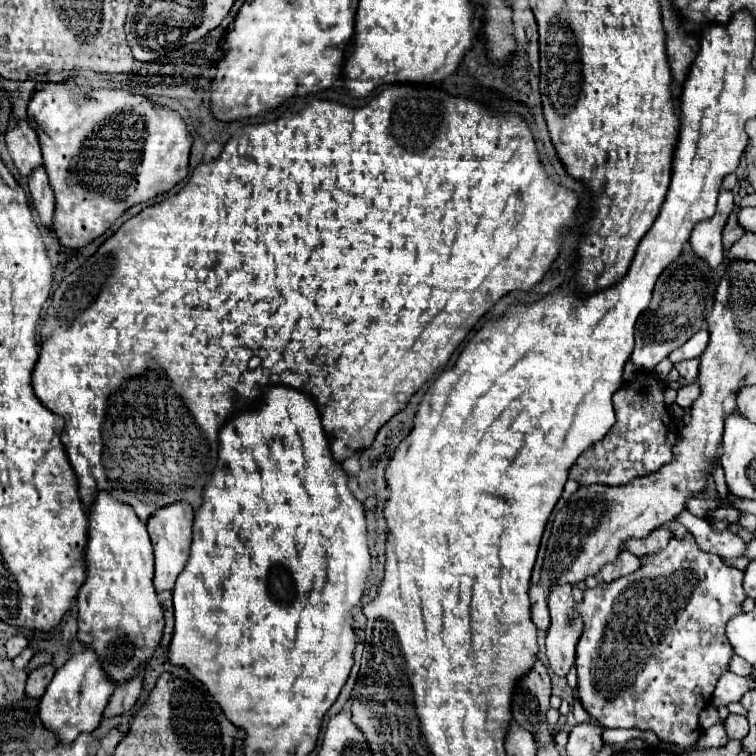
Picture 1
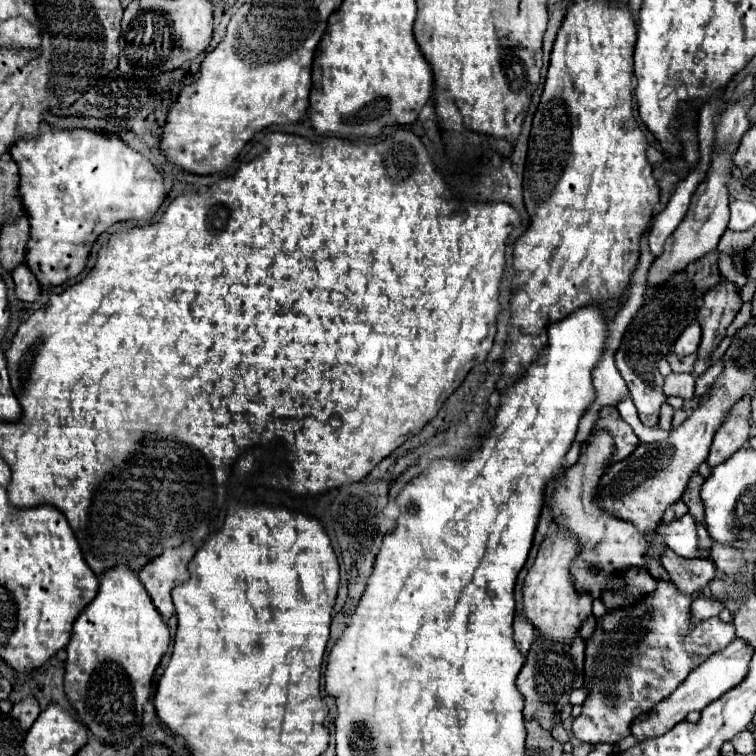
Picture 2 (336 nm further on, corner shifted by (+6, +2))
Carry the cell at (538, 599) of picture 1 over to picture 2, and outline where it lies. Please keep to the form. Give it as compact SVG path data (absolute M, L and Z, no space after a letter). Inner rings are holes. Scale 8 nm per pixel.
M518 616L514 620L514 642L522 656L526 656L526 652L530 650L532 640L534 640L534 626L526 620L526 616Z

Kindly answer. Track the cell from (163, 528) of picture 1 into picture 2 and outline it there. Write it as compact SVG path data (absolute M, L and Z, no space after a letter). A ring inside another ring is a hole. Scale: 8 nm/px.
M184 542L174 550L162 552L156 560L152 560L148 566L144 566L138 572L140 582L144 584L144 588L152 598L152 604L166 622L174 614L170 592L174 586L188 580L188 560L192 560L194 554L196 554L196 546Z

